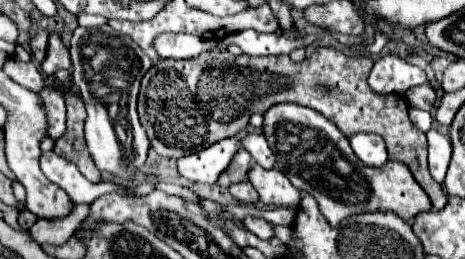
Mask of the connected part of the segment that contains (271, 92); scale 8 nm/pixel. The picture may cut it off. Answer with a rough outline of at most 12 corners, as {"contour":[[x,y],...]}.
{"contour":[[160,60],[138,114],[164,158],[236,136],[294,102],[344,136],[374,132],[432,200],[446,194],[402,94],[368,86],[374,60]]}

